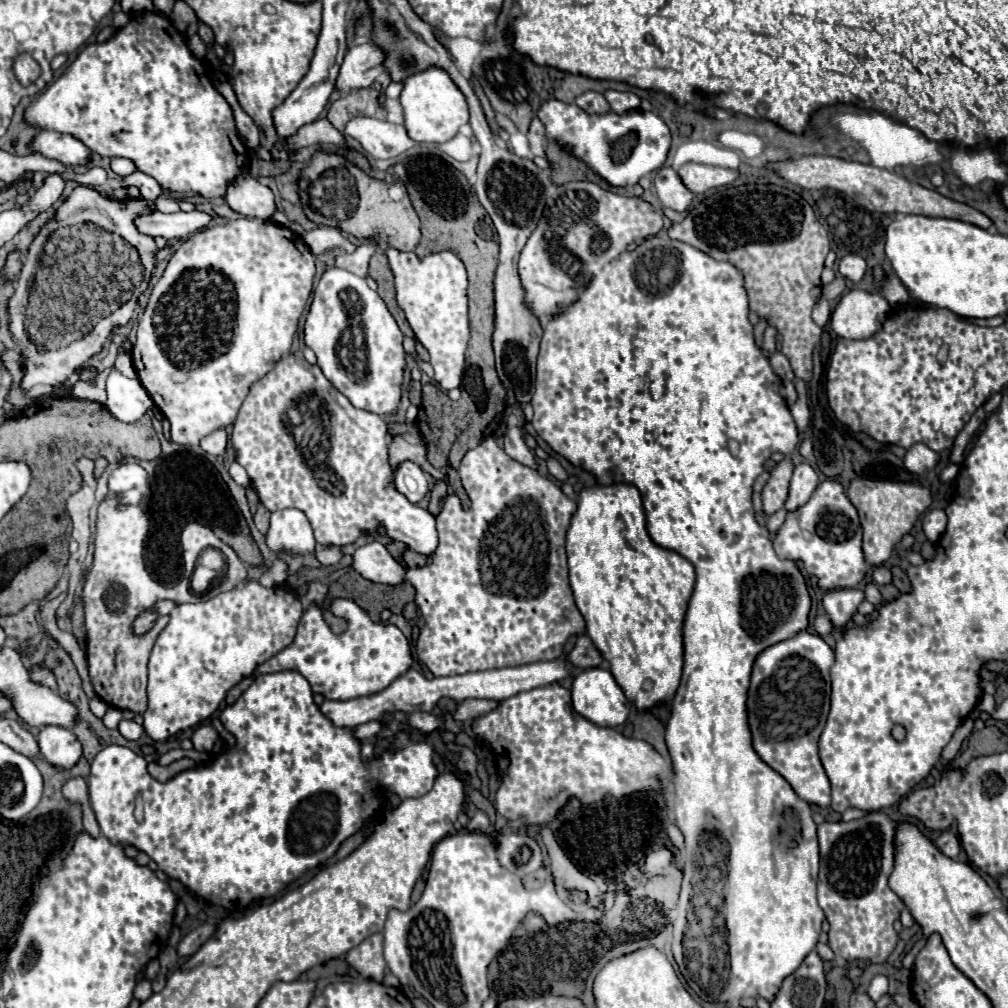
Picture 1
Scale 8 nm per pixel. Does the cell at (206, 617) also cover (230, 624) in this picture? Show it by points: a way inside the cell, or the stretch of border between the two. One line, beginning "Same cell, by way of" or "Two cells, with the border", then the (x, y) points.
Same cell, by way of (217, 620)

